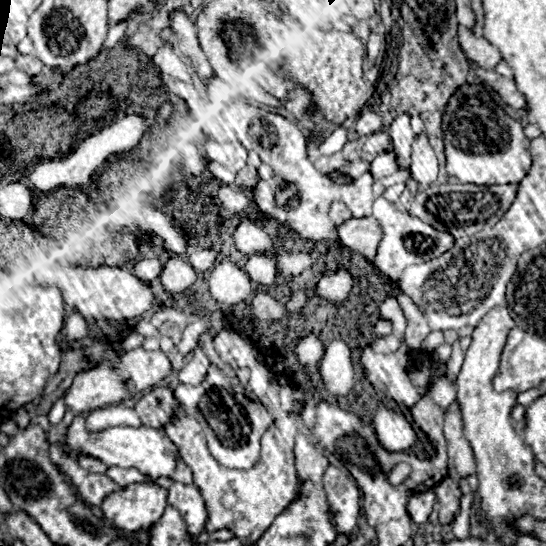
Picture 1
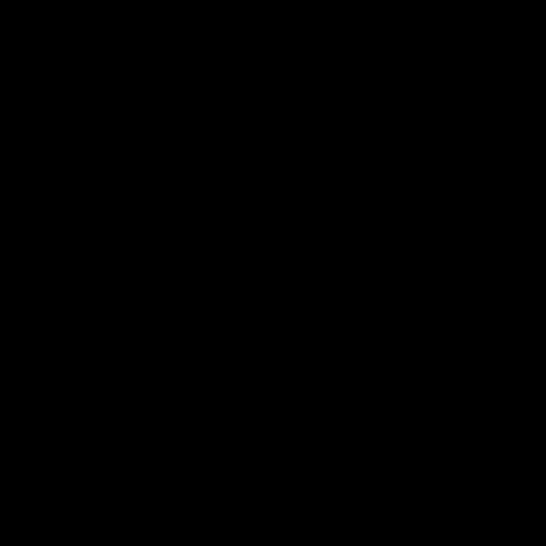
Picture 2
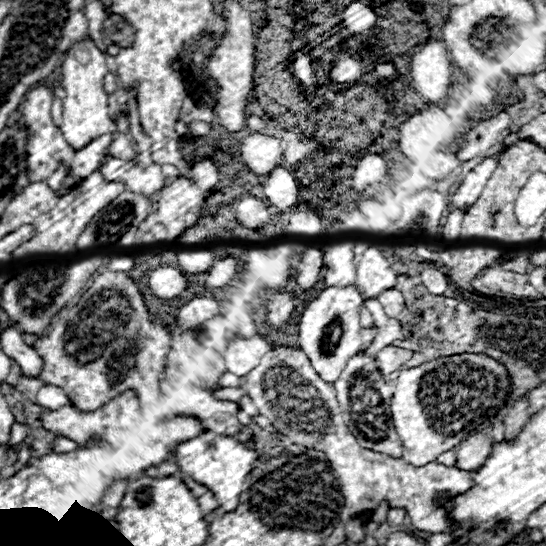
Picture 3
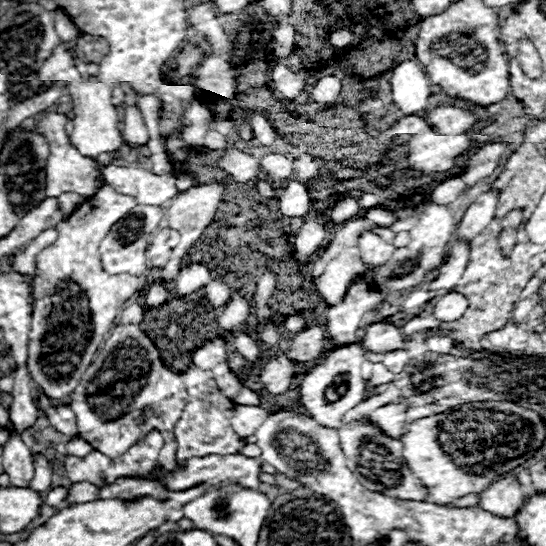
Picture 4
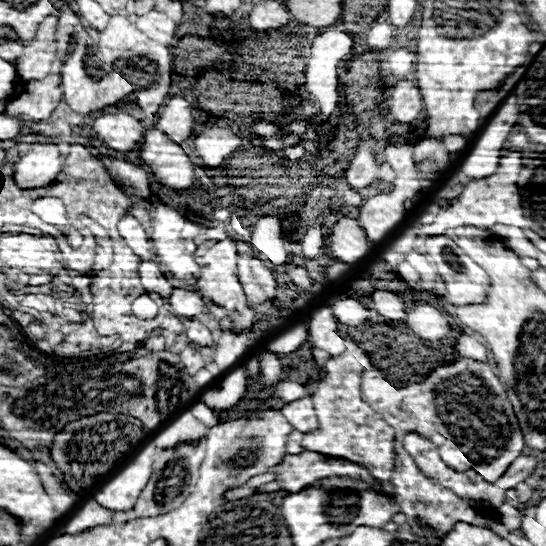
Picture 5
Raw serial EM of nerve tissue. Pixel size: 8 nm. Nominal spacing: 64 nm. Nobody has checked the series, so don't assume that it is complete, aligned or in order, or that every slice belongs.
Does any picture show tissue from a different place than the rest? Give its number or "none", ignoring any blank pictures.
none

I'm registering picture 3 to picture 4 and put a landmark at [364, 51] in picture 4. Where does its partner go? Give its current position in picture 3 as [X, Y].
[383, 31]

